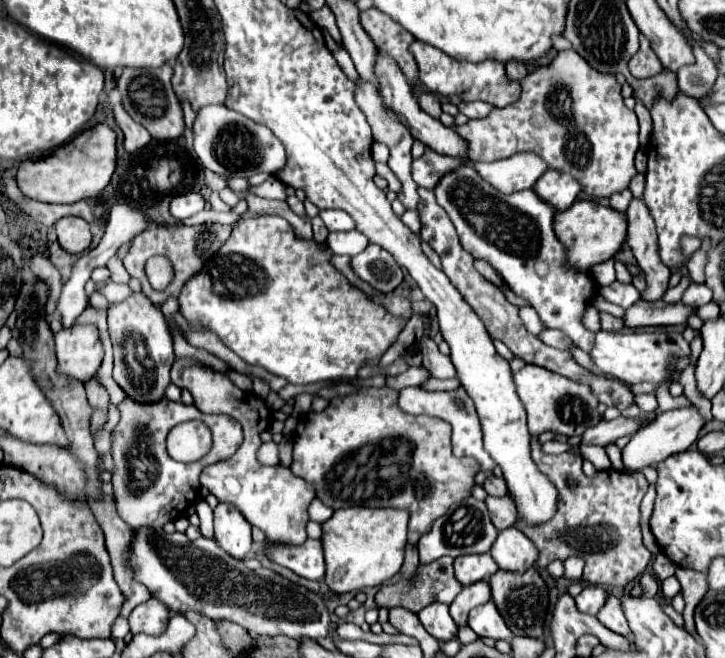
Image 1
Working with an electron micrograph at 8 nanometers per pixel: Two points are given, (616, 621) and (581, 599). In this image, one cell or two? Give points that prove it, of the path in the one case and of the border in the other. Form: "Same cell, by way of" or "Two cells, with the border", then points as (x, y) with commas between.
Two cells, with the border (597, 617), (598, 612), (602, 609), (602, 606), (606, 604), (606, 600), (608, 599), (609, 593), (611, 591)

